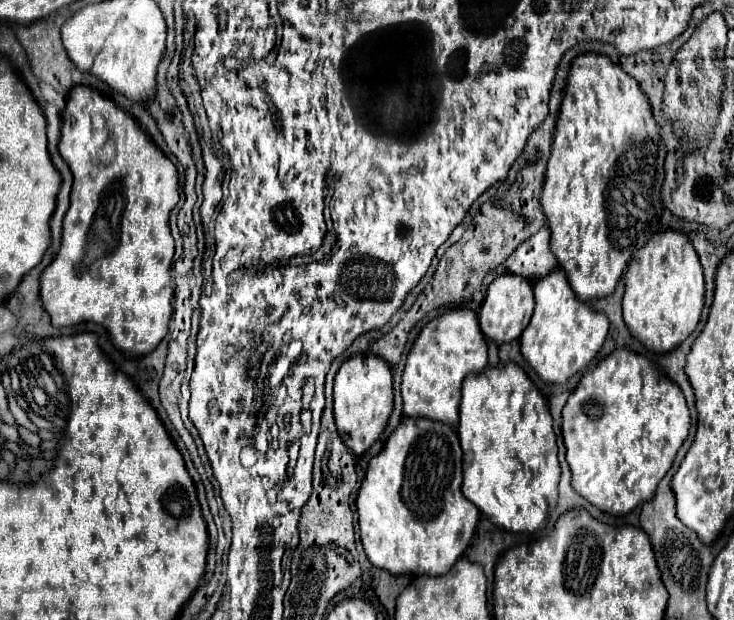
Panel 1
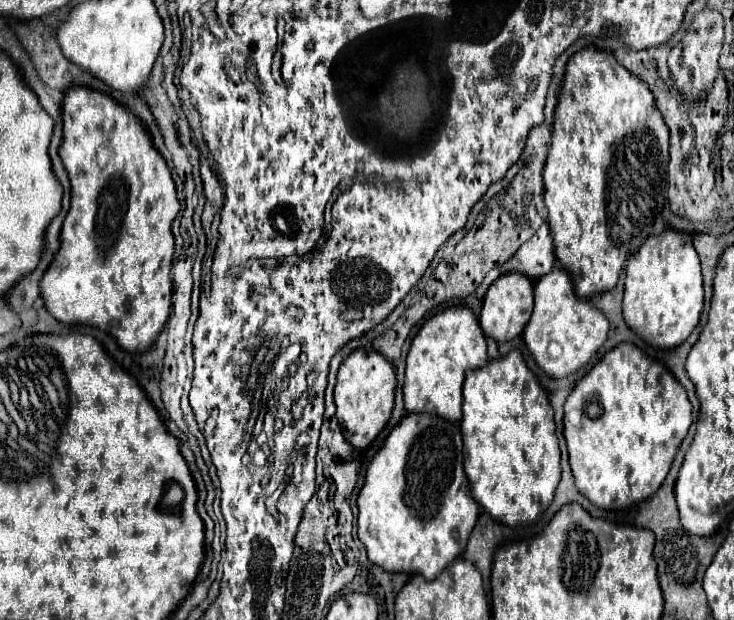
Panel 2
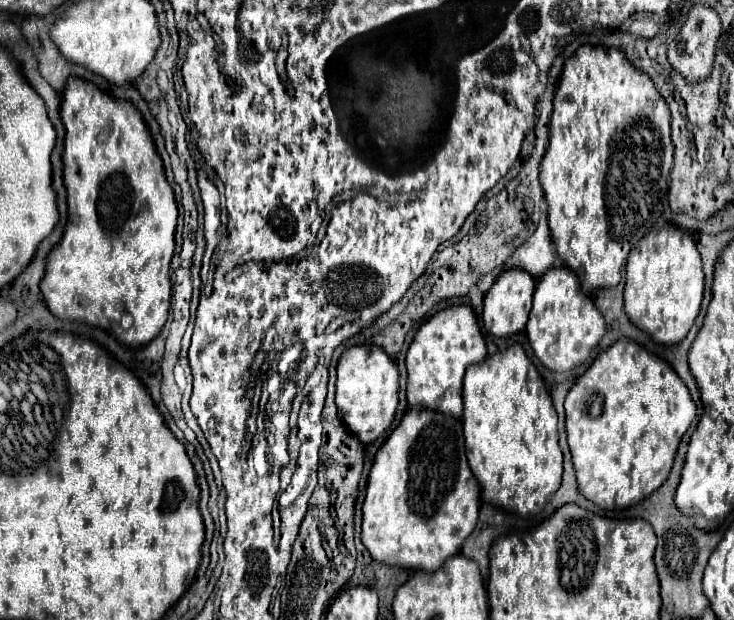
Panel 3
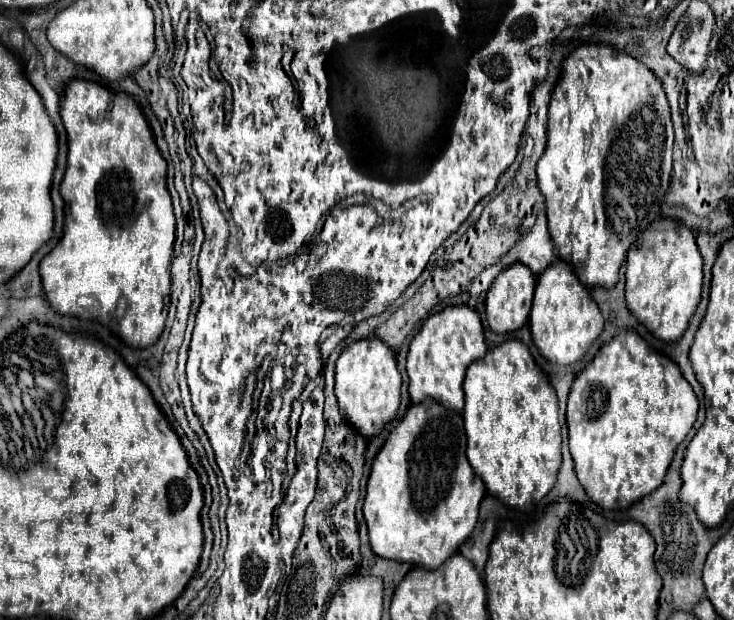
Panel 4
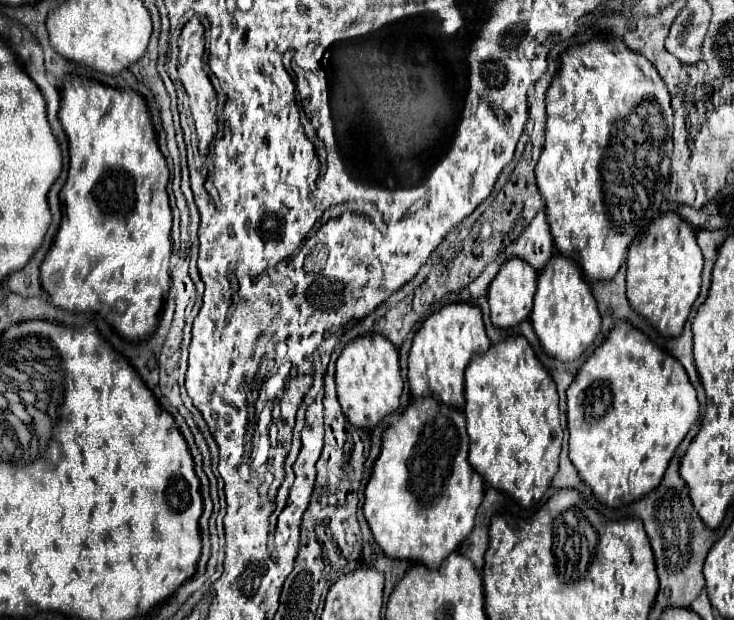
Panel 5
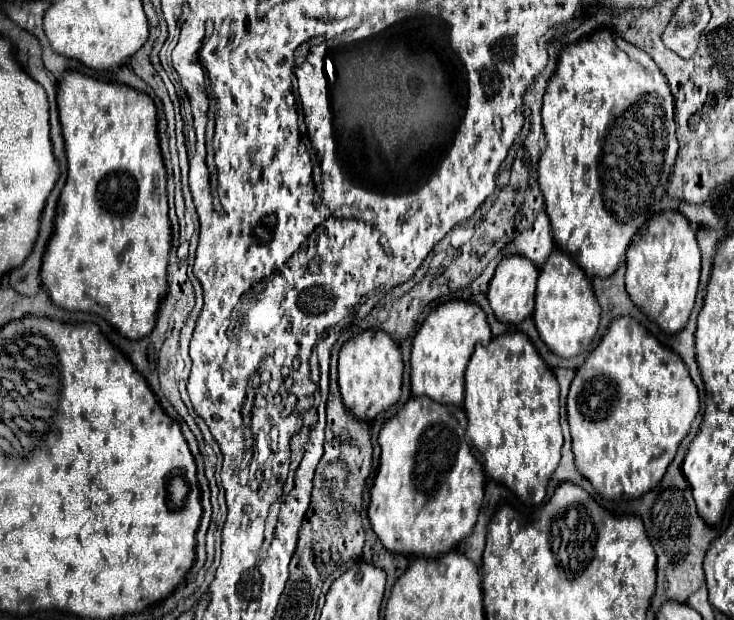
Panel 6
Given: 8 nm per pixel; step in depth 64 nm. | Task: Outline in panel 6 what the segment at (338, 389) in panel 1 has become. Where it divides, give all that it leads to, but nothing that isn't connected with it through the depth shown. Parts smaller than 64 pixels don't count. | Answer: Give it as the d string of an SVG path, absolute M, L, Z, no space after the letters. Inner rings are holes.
M366 330L348 340L338 358L338 386L346 410L364 422L374 420L400 400L402 394L402 354L398 344L382 330Z

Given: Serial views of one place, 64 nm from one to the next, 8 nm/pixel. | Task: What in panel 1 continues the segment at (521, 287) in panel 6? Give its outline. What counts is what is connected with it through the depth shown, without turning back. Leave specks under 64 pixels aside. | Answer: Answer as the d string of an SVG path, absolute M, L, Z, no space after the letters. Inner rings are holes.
M502 274L492 280L488 286L488 294L484 298L484 304L480 308L480 328L482 334L496 344L506 344L512 342L522 334L522 330L528 326L530 318L534 312L534 296L532 296L532 286L526 278L514 276L514 274Z

